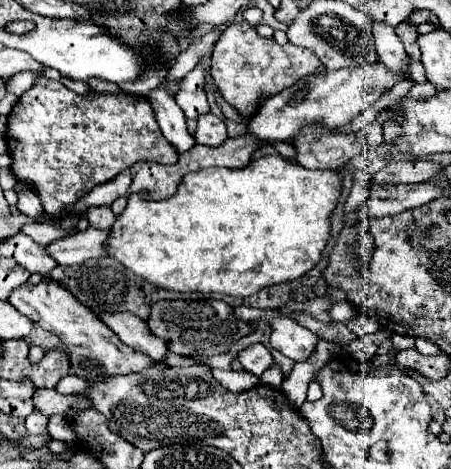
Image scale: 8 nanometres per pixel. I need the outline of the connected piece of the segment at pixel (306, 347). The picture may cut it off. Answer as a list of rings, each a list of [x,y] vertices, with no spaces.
[[[236,307],[240,319],[260,319],[270,325],[270,343],[274,349],[290,357],[292,361],[306,359],[310,351],[314,351],[314,343],[318,343],[318,335],[302,327],[292,317],[276,311],[276,309],[252,309],[252,307]]]

